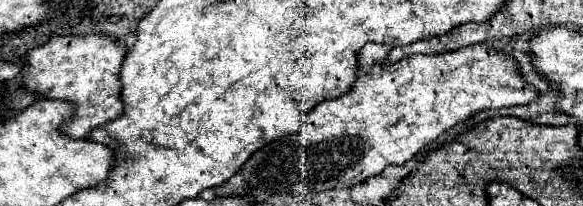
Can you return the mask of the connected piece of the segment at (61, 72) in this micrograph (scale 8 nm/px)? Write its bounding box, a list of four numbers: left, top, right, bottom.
[24,36,126,138]

